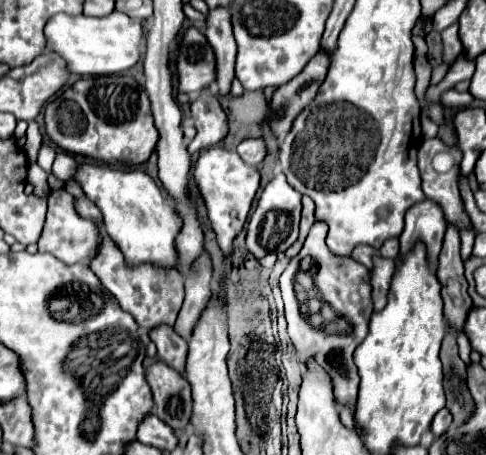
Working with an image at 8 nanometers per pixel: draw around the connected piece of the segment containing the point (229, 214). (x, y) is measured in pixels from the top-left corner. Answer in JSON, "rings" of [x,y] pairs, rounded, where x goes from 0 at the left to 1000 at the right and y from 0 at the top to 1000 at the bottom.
{"rings":[[[442,321],[442,325],[414,334],[405,356],[397,360],[397,391],[422,435],[422,448],[430,462],[430,484],[447,514],[447,532],[459,545],[459,554],[471,558],[479,523],[504,497],[516,444],[533,418],[537,382],[525,365],[500,356],[484,330],[463,330],[463,325]]]}

